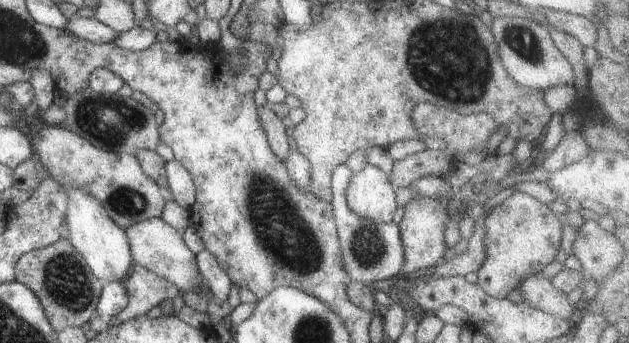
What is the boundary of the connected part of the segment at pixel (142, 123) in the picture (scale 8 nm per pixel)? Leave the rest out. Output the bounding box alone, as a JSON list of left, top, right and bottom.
[63,88,162,157]

